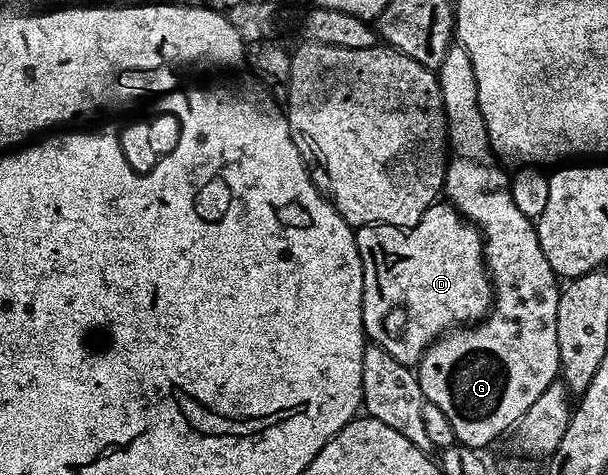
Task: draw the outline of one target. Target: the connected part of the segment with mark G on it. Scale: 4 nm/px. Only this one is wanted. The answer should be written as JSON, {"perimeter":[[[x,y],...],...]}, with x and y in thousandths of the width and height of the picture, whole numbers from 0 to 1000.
{"perimeter":[[[748,88],[740,95],[737,114],[730,114],[730,131],[717,147],[720,171],[724,173],[724,198],[730,206],[730,232],[734,234],[734,293],[737,297],[737,335],[734,341],[734,383],[730,389],[730,413],[738,427],[752,438],[758,455],[766,457],[788,488],[793,491],[793,509],[796,516],[796,537],[799,543],[799,568],[806,577],[809,600],[809,646],[798,667],[771,686],[753,686],[745,695],[725,705],[712,724],[702,733],[701,743],[684,768],[686,796],[691,808],[691,821],[699,834],[699,848],[714,851],[737,878],[737,891],[743,895],[743,914],[748,928],[771,943],[799,947],[799,941],[811,931],[817,918],[826,918],[840,907],[852,882],[857,880],[901,821],[901,813],[913,806],[919,789],[918,771],[918,731],[914,728],[914,653],[918,651],[918,617],[921,613],[919,583],[913,581],[908,560],[901,560],[901,543],[895,543],[895,526],[888,526],[888,501],[880,465],[855,446],[854,436],[842,421],[842,400],[839,398],[839,377],[834,356],[827,352],[817,328],[813,324],[813,312],[806,305],[803,291],[803,265],[796,265],[796,240],[789,240],[789,215],[783,206],[783,156],[776,156],[776,122],[760,103],[760,95]]]}

